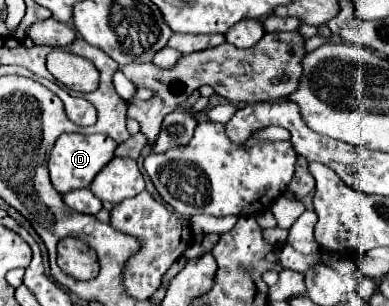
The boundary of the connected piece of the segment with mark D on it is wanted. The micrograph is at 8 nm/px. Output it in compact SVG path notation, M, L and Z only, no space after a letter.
M63 133L55 147L51 149L49 157L49 173L53 187L63 195L73 189L89 187L93 177L113 159L117 143L107 135L81 135L81 133Z

